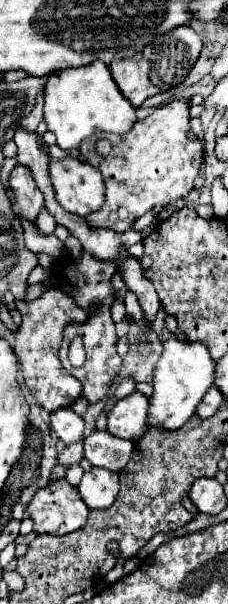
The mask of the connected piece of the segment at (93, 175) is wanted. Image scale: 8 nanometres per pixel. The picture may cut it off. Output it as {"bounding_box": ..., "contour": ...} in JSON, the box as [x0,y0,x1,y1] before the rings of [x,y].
{"bounding_box":[50,158,104,216],"contour":[[[74,158],[52,160],[50,178],[58,204],[78,216],[88,216],[104,204],[104,178],[100,170]]]}

